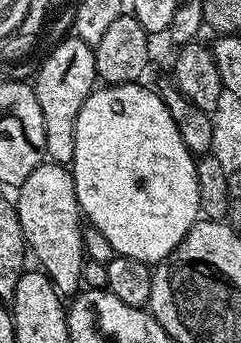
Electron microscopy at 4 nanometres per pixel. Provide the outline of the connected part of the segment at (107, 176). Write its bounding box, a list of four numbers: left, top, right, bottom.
[71,83,201,267]

